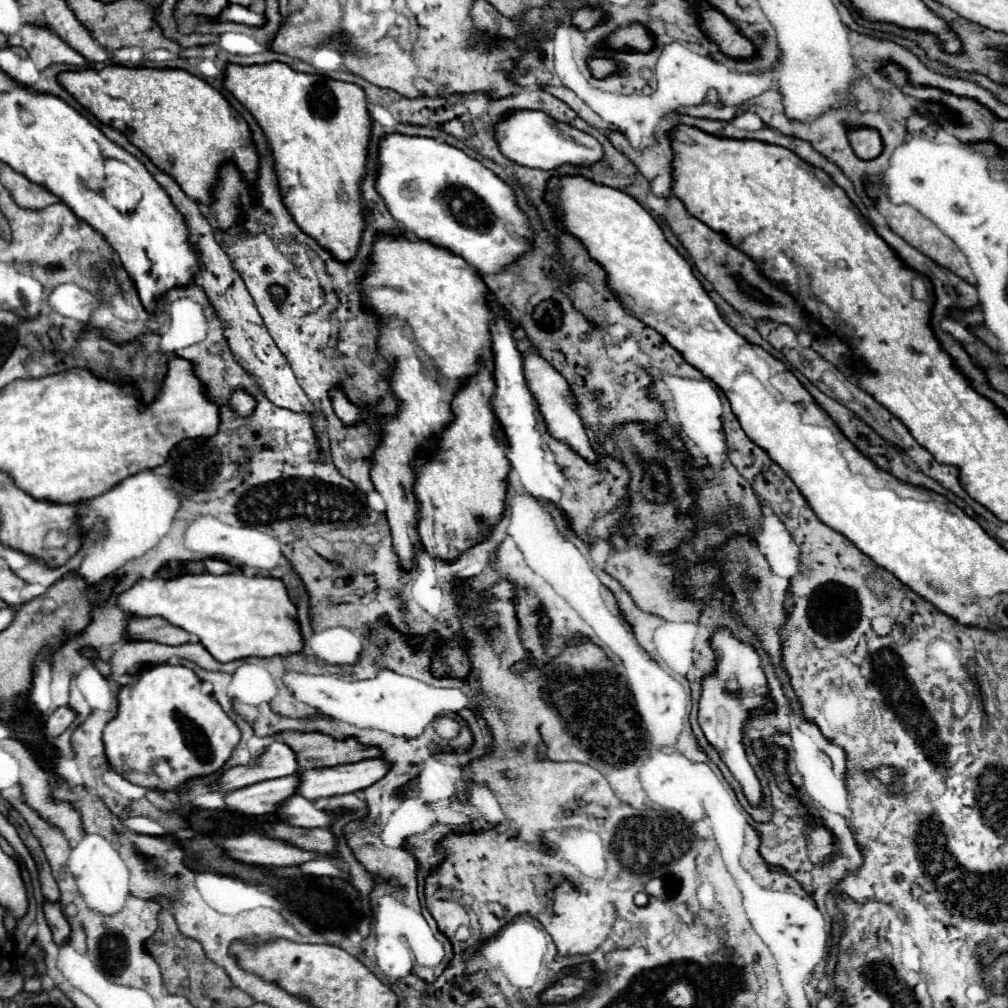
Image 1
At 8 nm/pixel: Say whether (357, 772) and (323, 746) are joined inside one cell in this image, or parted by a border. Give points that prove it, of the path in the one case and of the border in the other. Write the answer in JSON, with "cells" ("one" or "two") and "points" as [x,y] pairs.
{"cells":"two","points":[[299,770],[317,769],[320,767],[335,767],[336,765],[345,765],[346,763],[357,763],[358,761],[363,761],[364,759],[381,758]]}

